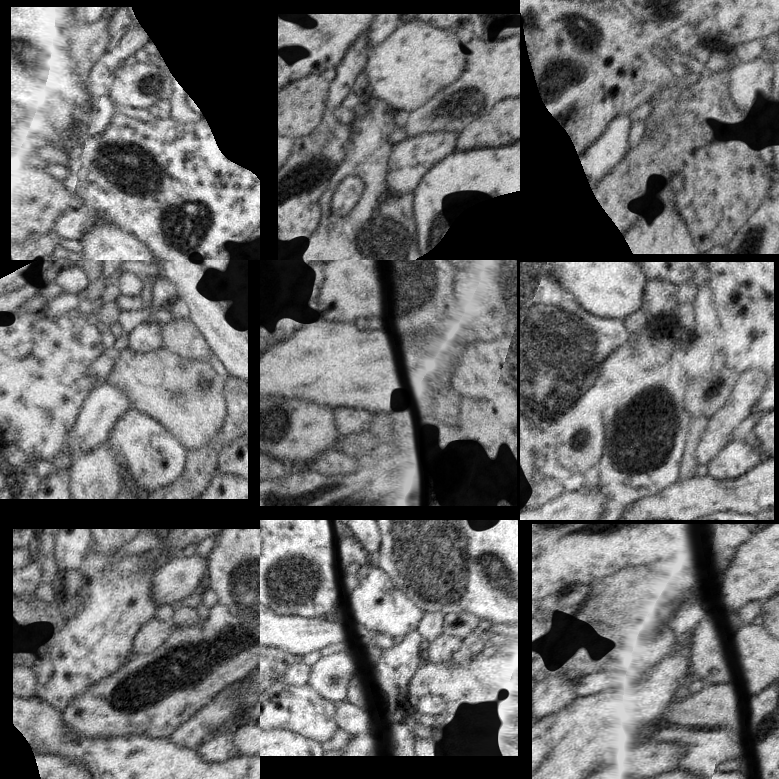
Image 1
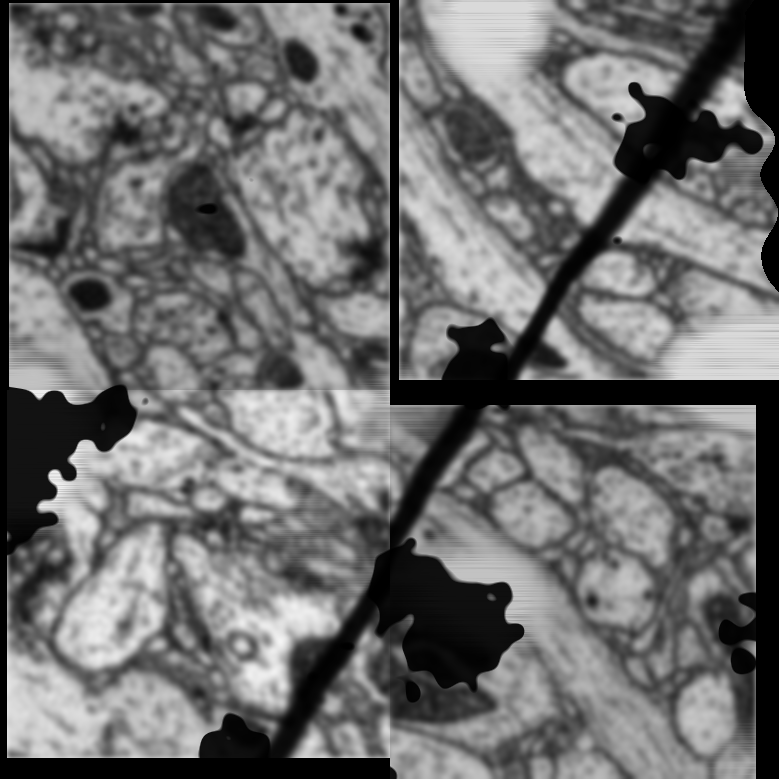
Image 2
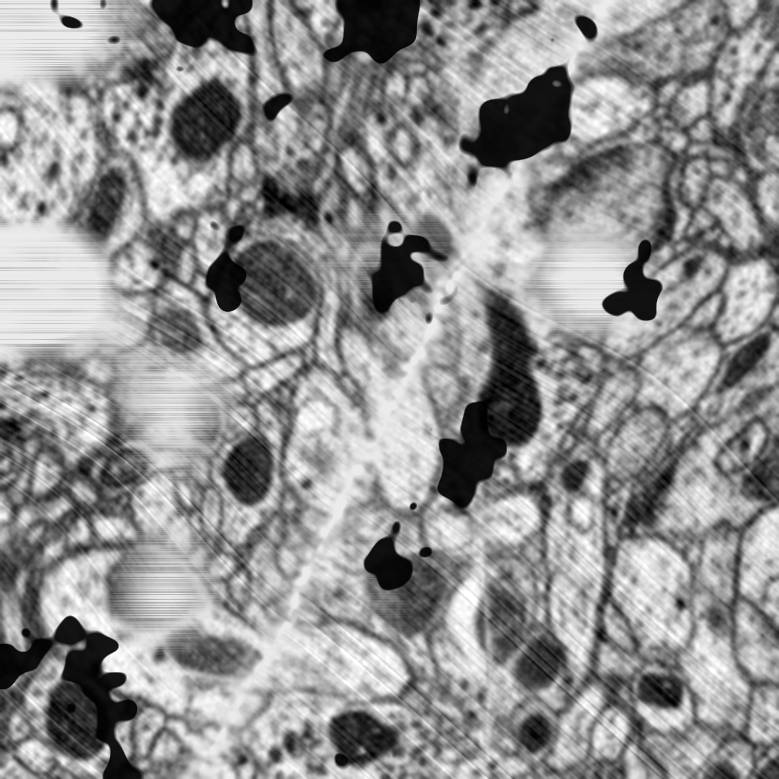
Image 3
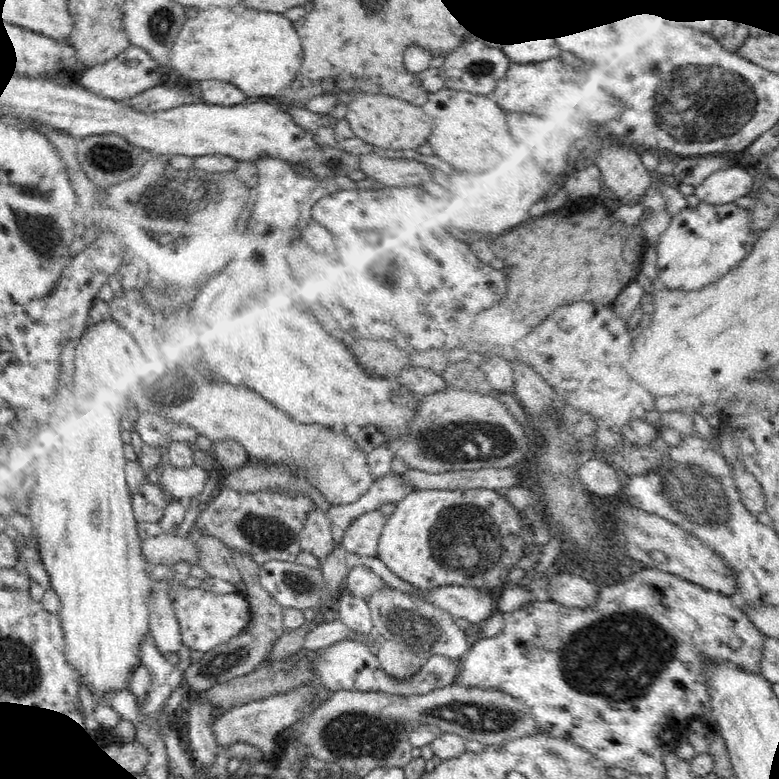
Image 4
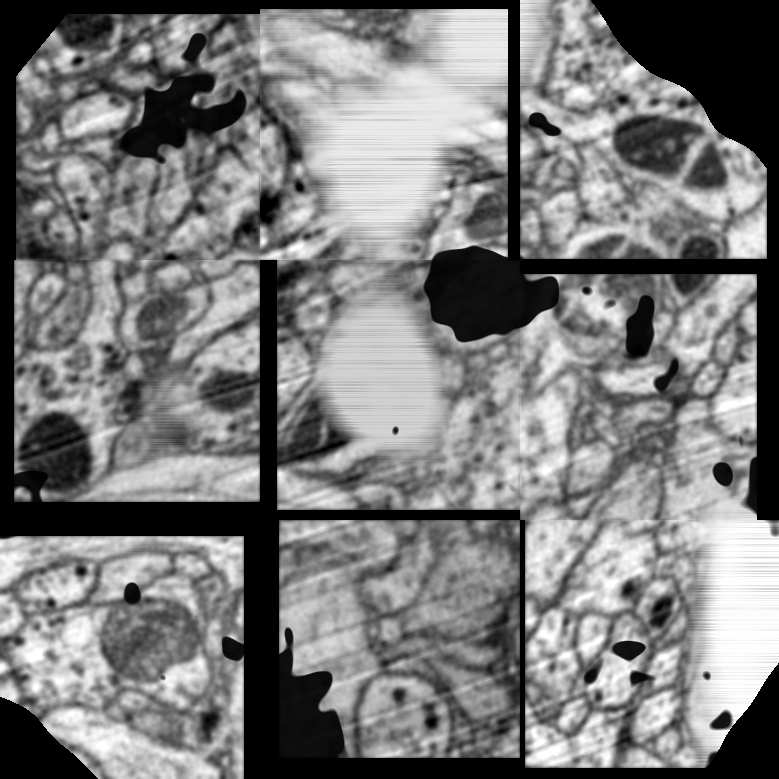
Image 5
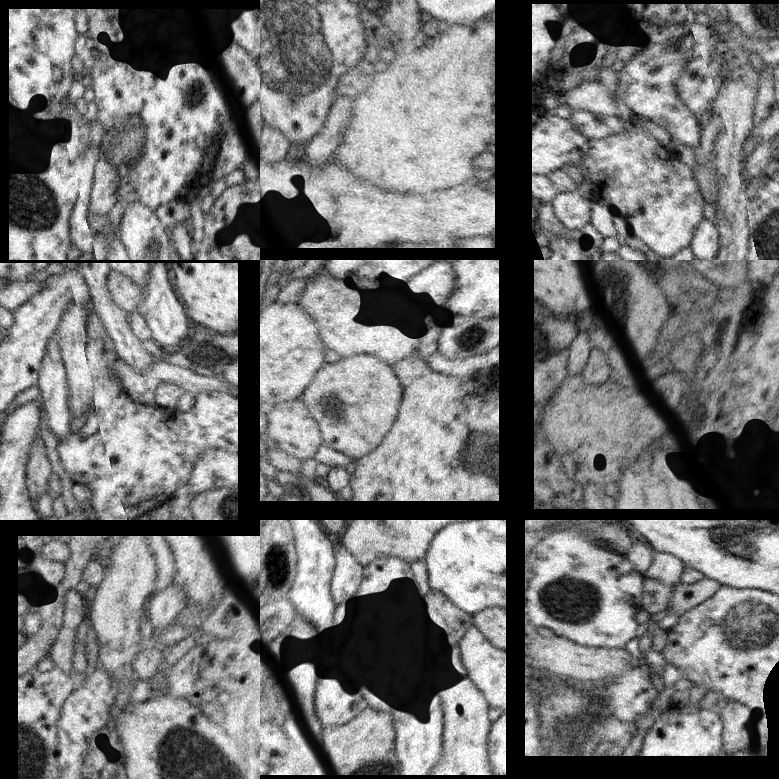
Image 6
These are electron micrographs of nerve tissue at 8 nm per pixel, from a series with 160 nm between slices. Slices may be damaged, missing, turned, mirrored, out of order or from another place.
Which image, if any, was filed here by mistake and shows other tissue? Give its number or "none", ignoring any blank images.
2

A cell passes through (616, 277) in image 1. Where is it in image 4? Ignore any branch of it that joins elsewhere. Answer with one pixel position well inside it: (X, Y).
(87, 537)

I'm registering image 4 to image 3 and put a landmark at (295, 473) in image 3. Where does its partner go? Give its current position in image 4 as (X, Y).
(275, 479)

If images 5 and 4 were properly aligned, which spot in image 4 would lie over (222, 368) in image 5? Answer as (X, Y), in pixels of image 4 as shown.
(442, 564)

